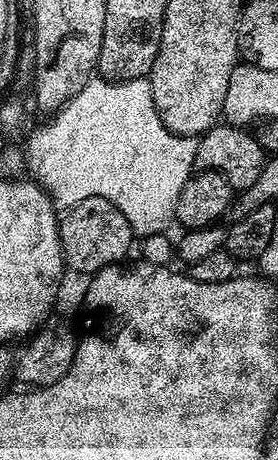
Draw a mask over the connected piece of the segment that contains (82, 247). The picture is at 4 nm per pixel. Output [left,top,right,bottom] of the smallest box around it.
[60,198,135,276]

